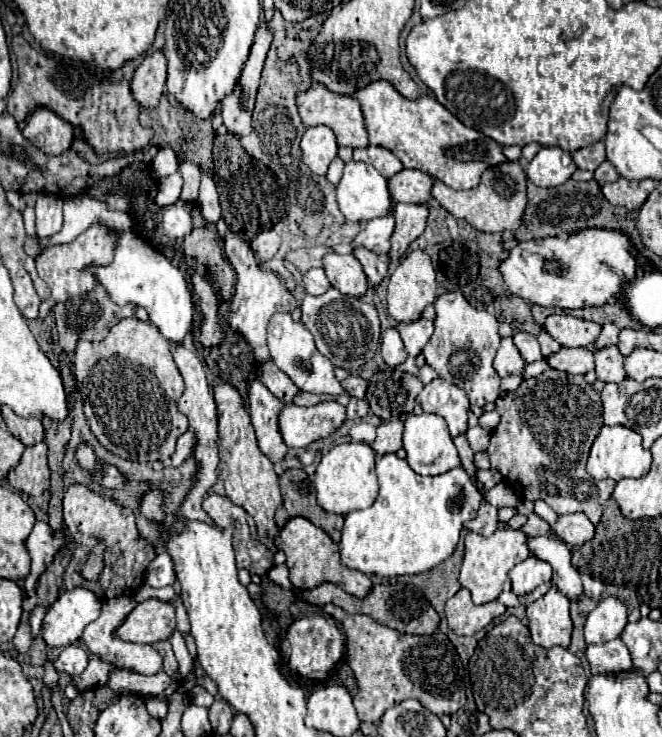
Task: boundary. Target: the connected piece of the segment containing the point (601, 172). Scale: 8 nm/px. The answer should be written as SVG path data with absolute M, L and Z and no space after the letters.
M603 161L603 163L595 169L595 181L597 181L599 185L605 185L605 183L617 181L617 179L619 179L619 175L617 175L615 167L613 167L609 161Z

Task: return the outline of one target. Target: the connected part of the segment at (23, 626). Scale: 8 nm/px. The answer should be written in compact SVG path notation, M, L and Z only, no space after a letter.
M23 611L23 617L21 617L21 623L19 623L19 629L13 637L13 645L19 653L27 653L29 647L31 647L31 627L29 627L29 611Z

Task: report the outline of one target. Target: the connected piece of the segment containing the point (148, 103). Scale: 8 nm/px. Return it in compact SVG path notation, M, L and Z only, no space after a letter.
M161 51L151 57L143 57L143 63L137 67L131 79L131 93L139 107L157 107L161 95L165 93L167 77L167 59Z

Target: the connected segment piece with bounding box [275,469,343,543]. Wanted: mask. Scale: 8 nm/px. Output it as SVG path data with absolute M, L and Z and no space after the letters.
M289 469L279 477L283 507L277 509L275 521L281 529L291 517L305 517L313 525L321 527L335 543L341 541L343 515L329 515L315 501L315 491L311 487L309 475L303 469Z

